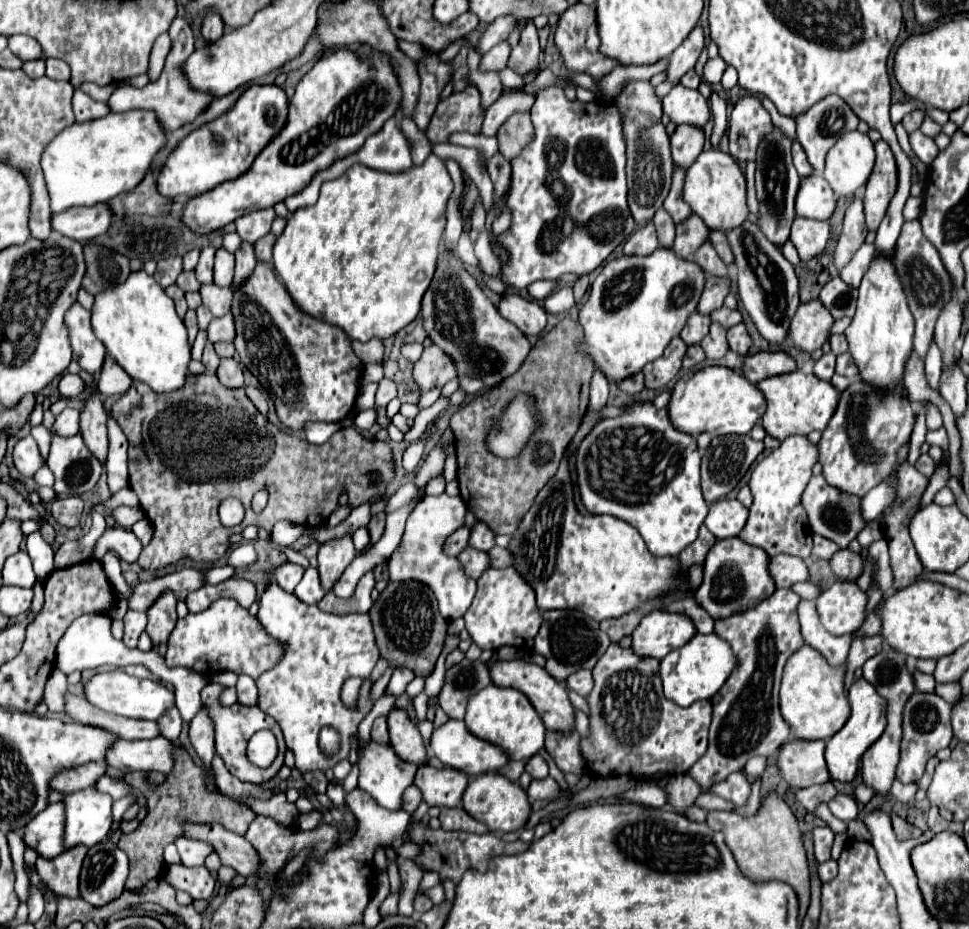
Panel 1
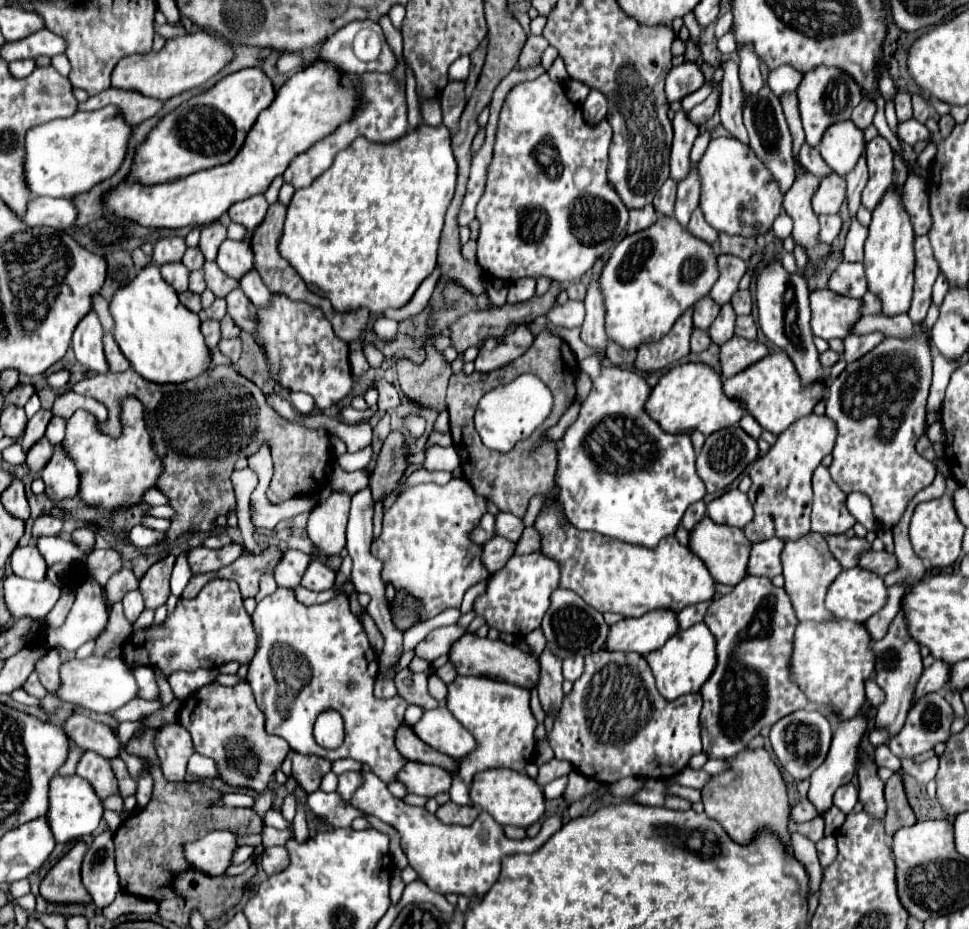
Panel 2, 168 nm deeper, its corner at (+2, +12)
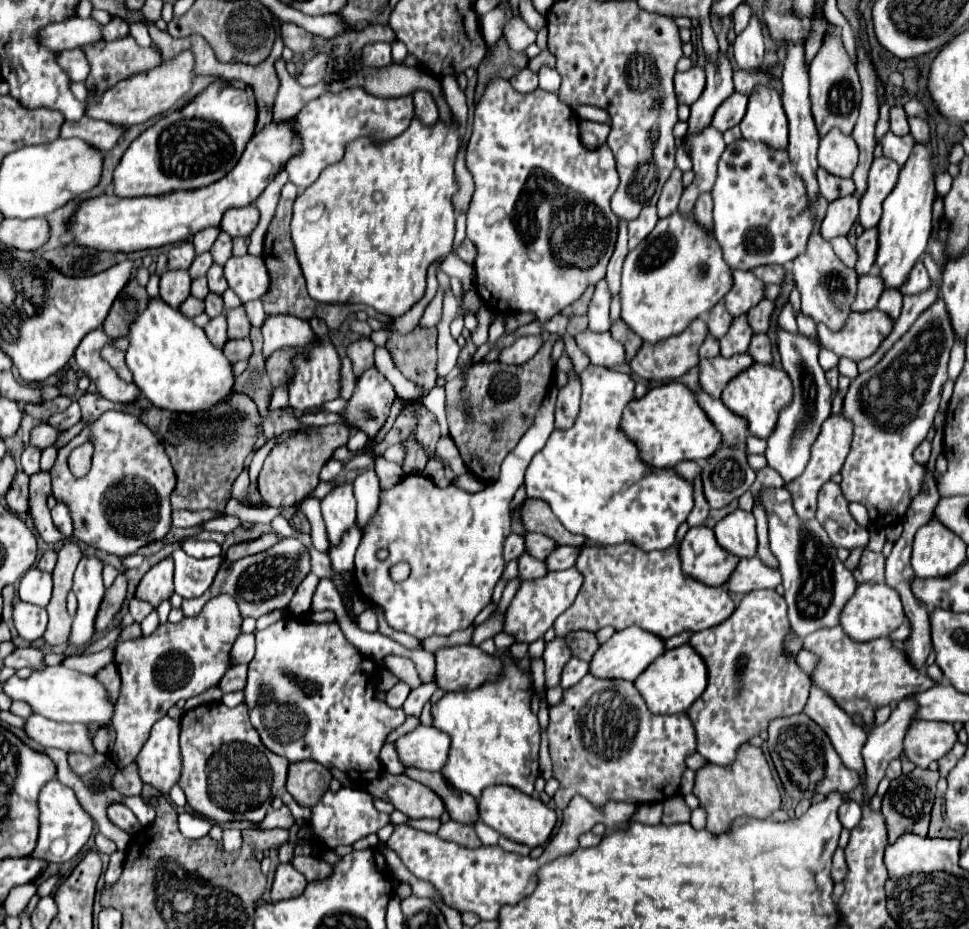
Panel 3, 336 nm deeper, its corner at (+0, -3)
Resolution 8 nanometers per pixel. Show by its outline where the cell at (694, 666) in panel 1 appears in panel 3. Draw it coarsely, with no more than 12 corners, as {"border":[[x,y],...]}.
{"border":[[690,646],[666,650],[636,680],[654,714],[686,712],[708,684]]}

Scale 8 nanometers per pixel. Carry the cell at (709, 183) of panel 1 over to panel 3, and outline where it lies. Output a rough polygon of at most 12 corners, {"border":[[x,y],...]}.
{"border":[[728,144],[712,188],[730,268],[788,264],[812,218],[786,152]]}

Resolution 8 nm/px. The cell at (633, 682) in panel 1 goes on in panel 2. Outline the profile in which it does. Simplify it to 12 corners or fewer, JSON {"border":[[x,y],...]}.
{"border":[[600,649],[564,695],[556,759],[610,785],[702,751],[700,693]]}

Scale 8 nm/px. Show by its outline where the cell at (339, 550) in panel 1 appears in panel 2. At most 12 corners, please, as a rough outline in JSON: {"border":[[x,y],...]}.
{"border":[[332,491],[308,517],[308,537],[328,555],[346,545],[350,495]]}

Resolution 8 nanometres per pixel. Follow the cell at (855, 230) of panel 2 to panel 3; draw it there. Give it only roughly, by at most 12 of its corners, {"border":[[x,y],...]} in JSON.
{"border":[[876,228],[856,240],[856,272],[868,274],[876,258]]}

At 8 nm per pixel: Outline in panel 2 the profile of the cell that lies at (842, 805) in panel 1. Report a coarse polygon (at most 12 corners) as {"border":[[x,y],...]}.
{"border":[[852,783],[838,787],[834,805],[846,815],[858,801]]}

